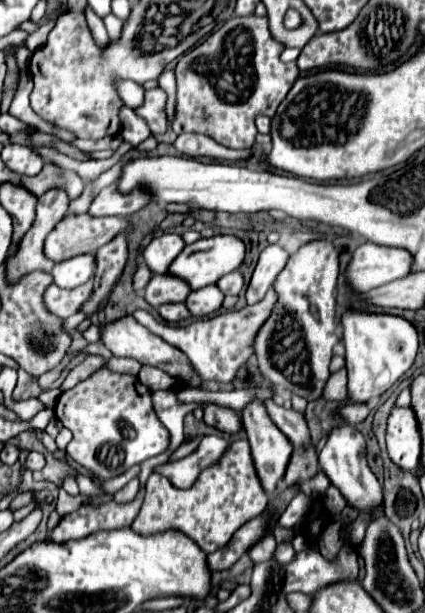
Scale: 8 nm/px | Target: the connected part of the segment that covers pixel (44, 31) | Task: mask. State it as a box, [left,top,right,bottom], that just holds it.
[28,21,54,51]

